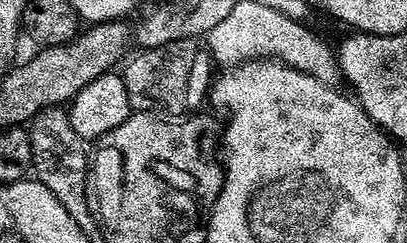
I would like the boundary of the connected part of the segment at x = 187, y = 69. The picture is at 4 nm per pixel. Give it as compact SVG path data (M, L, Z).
M188 37L135 53L124 62L123 68L127 97L134 110L177 119L200 110L197 108L207 101L215 80L215 62L200 40Z

